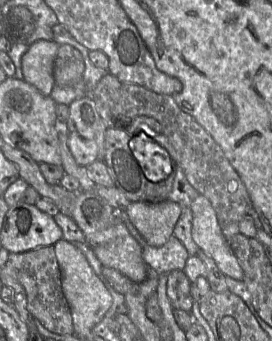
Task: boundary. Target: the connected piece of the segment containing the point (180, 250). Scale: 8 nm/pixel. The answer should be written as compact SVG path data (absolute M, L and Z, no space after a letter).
M173 234L161 247L147 245L142 248L142 256L148 267L161 274L173 270L183 270L189 253L182 242Z

